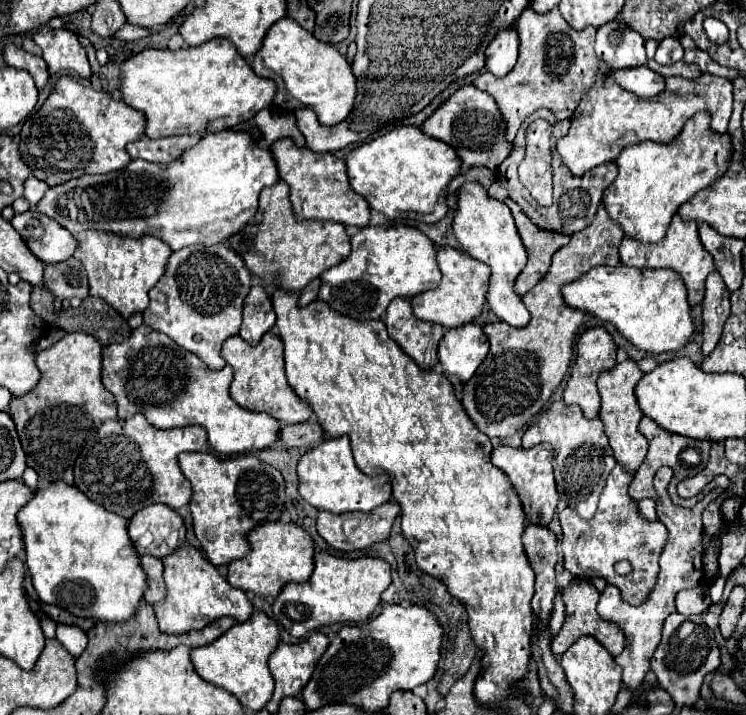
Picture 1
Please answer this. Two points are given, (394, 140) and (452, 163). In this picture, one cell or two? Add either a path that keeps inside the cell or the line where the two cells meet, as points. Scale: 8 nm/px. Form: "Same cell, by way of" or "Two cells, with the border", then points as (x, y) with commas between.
Same cell, by way of (412, 159)

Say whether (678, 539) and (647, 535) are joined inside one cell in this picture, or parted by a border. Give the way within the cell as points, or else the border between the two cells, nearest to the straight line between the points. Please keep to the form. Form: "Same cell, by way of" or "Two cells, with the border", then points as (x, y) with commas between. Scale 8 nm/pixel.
Two cells, with the border (651, 591), (652, 586), (655, 586), (656, 578), (660, 571), (659, 559), (663, 547), (668, 541), (668, 529), (658, 520)

